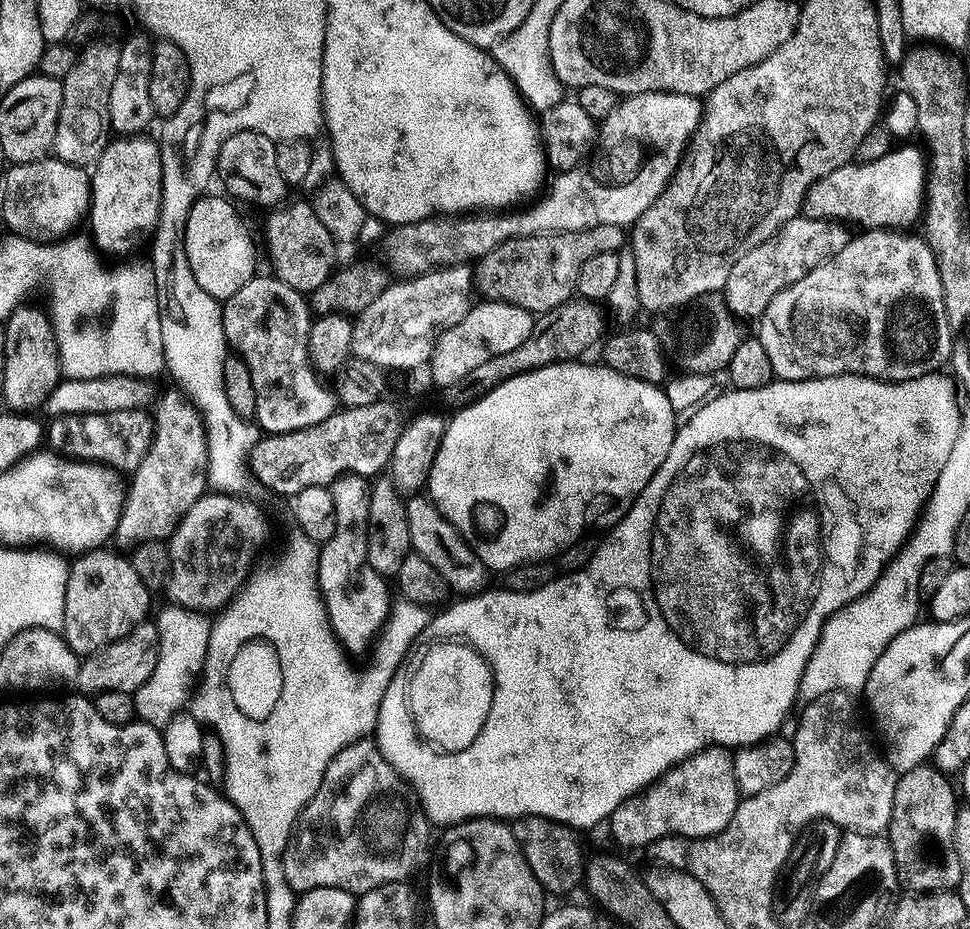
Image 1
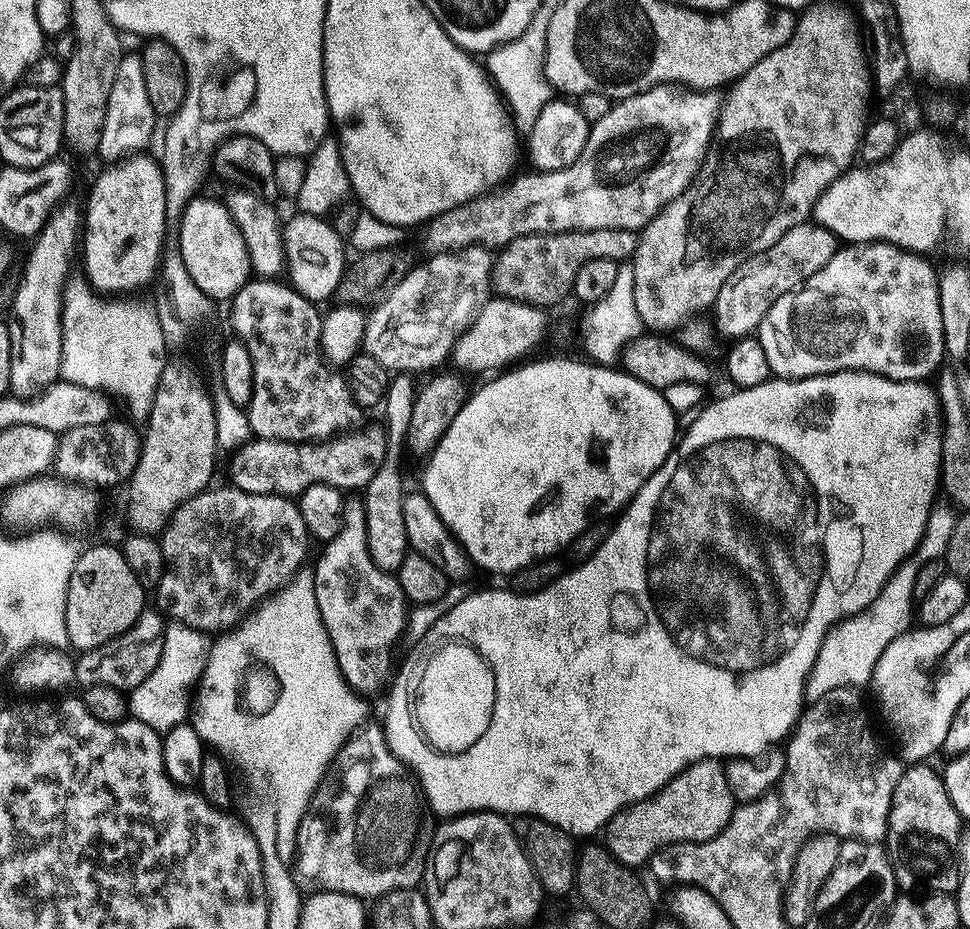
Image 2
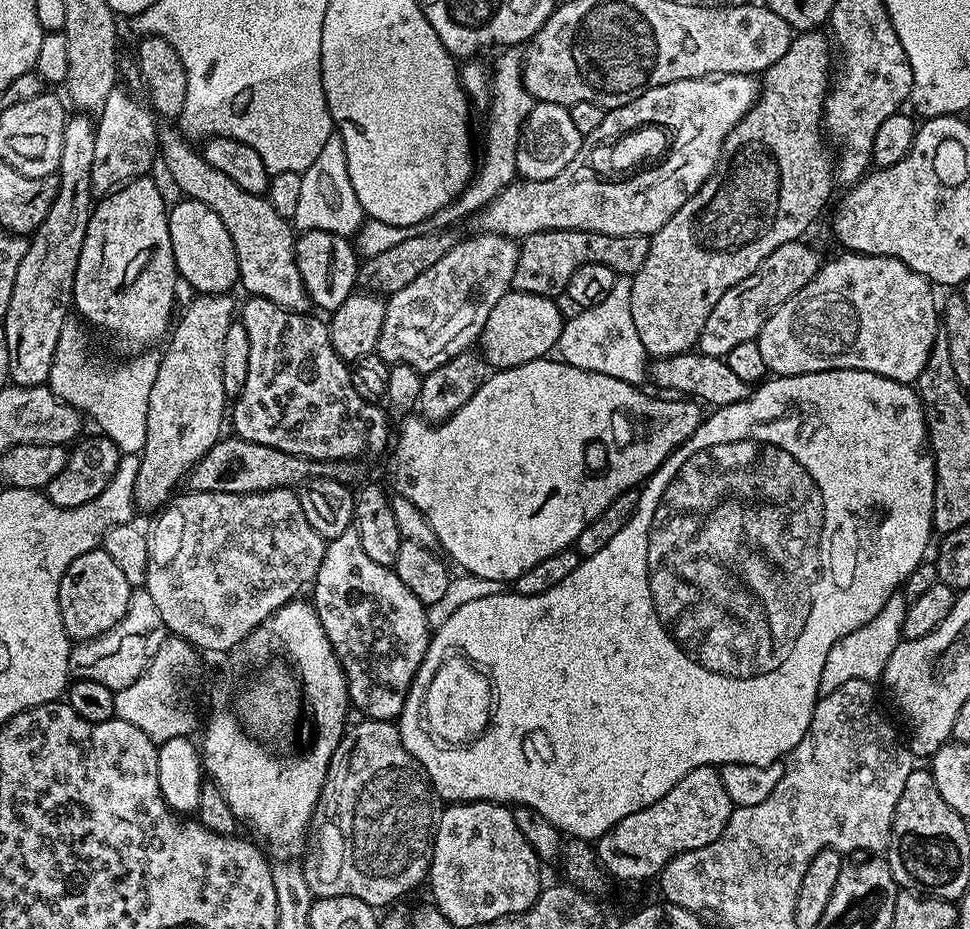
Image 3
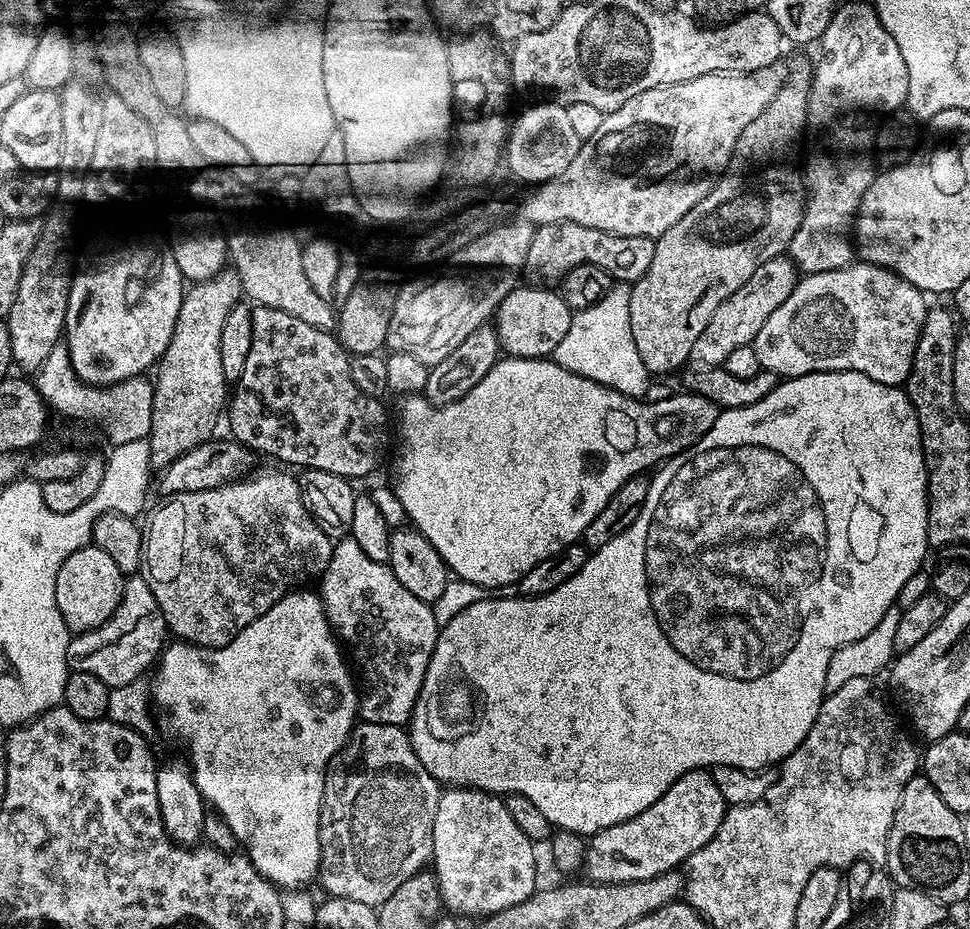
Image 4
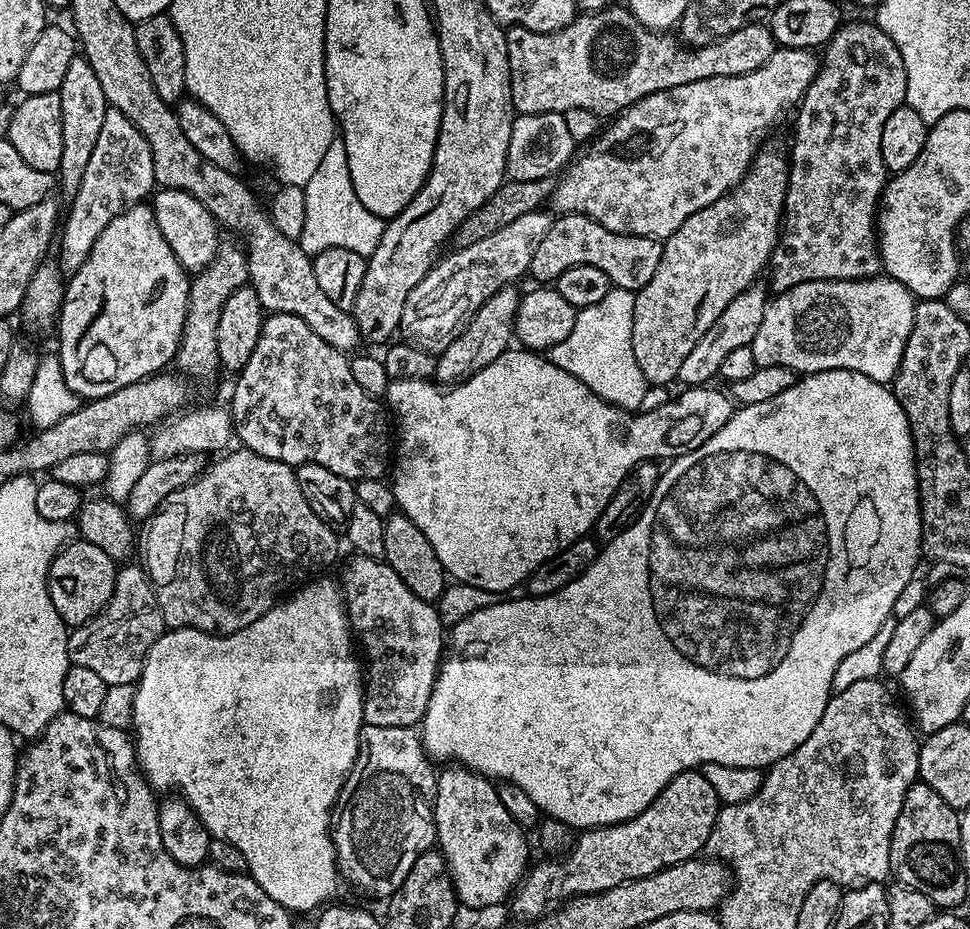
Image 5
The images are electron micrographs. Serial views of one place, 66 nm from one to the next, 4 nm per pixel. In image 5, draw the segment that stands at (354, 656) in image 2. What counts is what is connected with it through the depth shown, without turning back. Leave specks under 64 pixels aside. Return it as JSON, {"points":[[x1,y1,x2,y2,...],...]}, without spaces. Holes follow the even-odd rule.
{"points":[[359,554,353,557,344,572,342,595,348,623,366,661,364,722,370,726,416,728,426,714,446,647,445,637,440,637,442,625,437,605,418,598,377,557]]}

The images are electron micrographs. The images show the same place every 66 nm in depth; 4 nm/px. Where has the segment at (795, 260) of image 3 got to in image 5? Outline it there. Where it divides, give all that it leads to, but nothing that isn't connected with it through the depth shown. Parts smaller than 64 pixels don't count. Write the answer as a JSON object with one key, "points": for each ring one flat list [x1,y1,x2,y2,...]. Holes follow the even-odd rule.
{"points":[[757,282,752,287,742,290,742,294,738,294,738,298,734,298,734,302,730,302,730,306,726,306,726,310,722,310,722,314,718,314,718,322,714,322,714,326,710,326,710,330,706,330,706,334,702,334,702,338,698,338,698,346,694,346,694,350,690,350,690,354,686,354,682,366,678,366,676,380,679,383,682,382,681,385,707,385,711,381,708,379,719,373,722,361,733,350,751,345,754,334,758,334,758,326,762,326,762,318,768,309,766,299,764,300,762,284]]}

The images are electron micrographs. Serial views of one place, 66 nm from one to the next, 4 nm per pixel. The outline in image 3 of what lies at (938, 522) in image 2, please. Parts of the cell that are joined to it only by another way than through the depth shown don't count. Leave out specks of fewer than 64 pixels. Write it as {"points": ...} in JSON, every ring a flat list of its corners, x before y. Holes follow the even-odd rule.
{"points":[[903,595,892,596,890,602,886,602,886,606,882,606,882,610,878,610,878,614,870,618,870,622,866,622,866,626,858,626,858,630,846,634,846,638,830,646,830,654,826,654,826,666,822,666,821,693,838,690,846,686,846,682,876,682,883,677,886,662,890,662,890,654,894,654,894,650,900,645,902,622,906,618,908,605,909,601]]}

